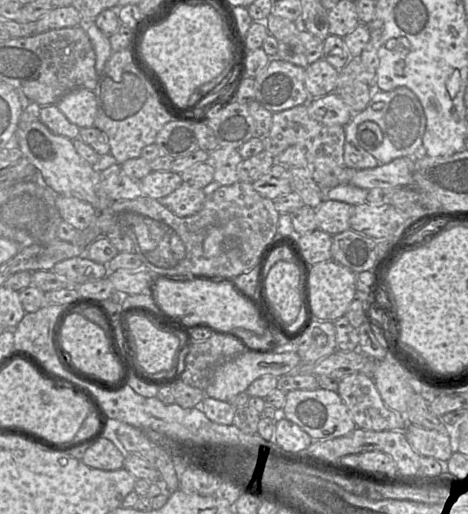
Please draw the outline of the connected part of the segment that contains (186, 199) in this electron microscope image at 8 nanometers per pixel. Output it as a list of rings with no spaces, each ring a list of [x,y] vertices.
[[[182,183],[175,191],[158,201],[179,217],[188,217],[201,210],[206,199],[203,189]]]

